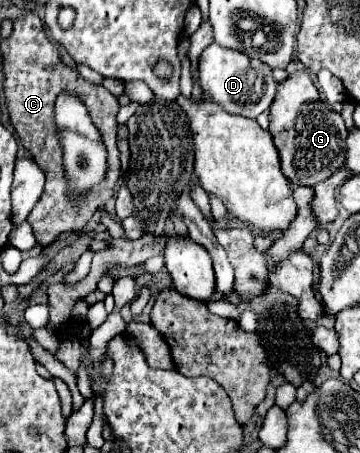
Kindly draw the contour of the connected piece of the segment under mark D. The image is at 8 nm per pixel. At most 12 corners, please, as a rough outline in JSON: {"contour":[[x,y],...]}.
{"contour":[[211,43],[199,59],[203,93],[233,115],[269,109],[271,67]]}

